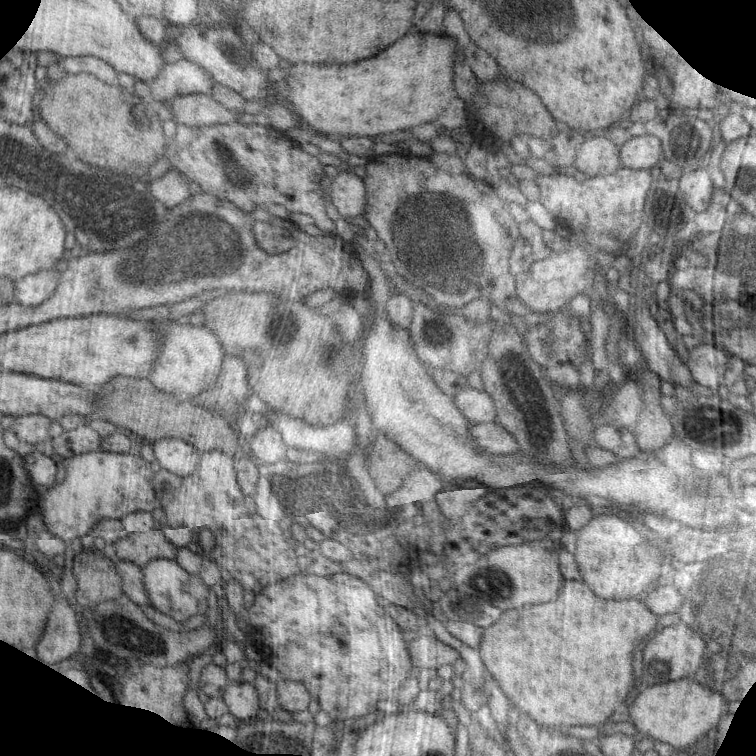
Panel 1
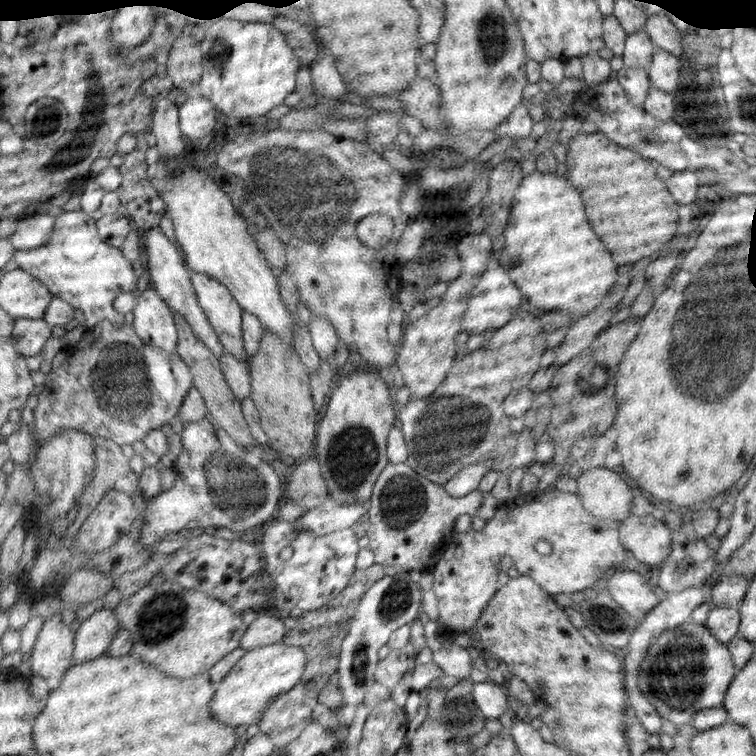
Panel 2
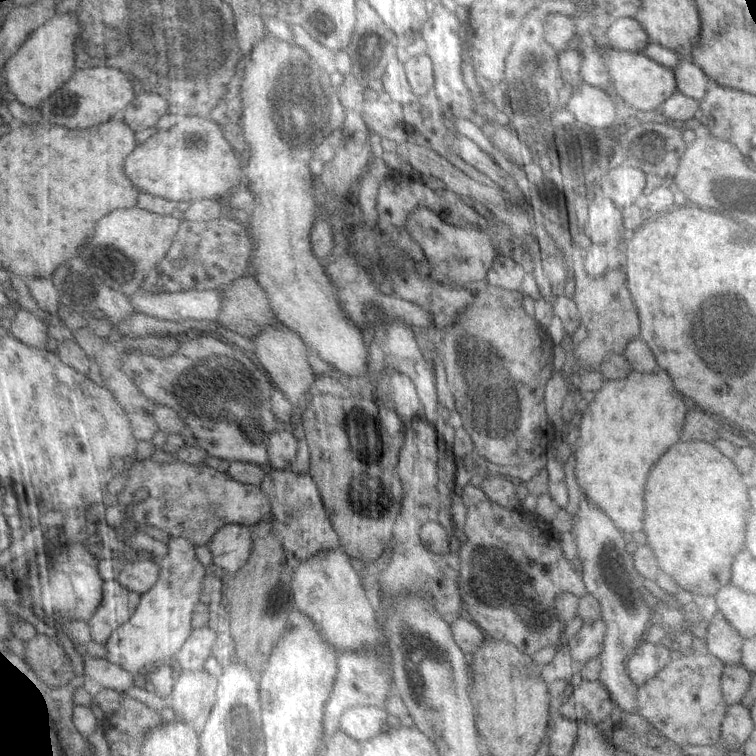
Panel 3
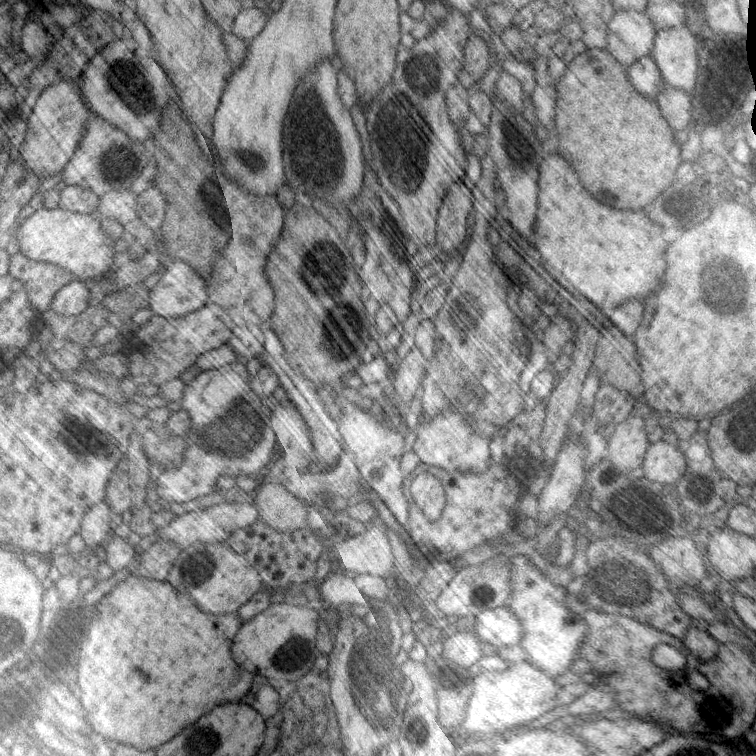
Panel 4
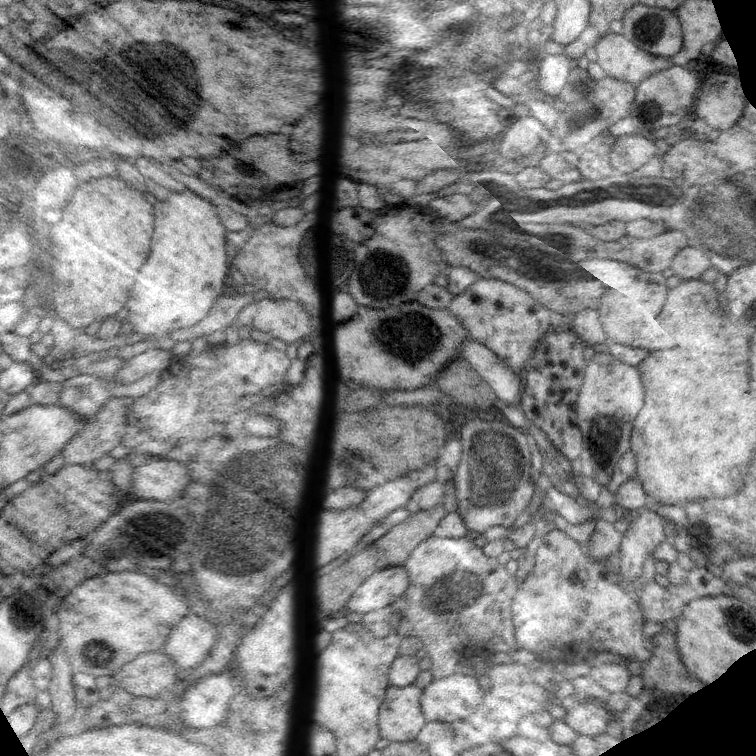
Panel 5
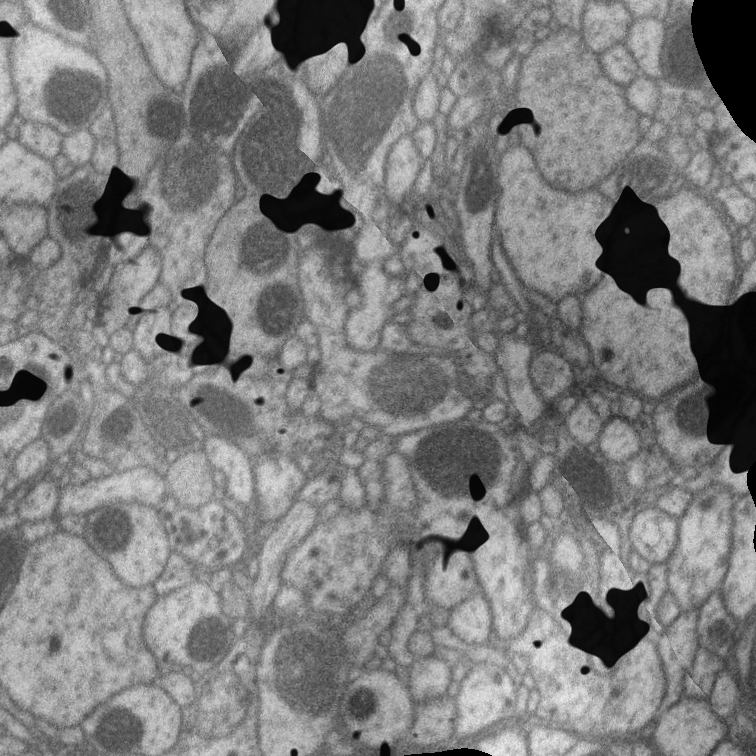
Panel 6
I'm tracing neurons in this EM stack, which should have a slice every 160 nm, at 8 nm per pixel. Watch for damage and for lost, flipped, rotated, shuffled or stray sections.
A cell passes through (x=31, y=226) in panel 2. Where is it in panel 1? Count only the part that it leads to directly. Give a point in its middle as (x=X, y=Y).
(x=41, y=467)

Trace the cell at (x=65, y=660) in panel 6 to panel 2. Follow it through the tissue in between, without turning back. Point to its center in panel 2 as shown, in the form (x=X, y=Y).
(x=125, y=741)

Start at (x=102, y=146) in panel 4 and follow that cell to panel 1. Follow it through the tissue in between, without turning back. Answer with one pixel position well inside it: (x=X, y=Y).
(x=32, y=428)

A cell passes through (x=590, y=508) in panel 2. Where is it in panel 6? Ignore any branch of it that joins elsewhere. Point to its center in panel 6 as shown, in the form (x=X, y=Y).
(x=583, y=424)

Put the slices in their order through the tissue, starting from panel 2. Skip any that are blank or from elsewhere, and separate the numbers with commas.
2, 5, 1, 3, 4, 6

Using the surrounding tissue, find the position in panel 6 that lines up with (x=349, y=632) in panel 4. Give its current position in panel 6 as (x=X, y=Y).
(x=272, y=613)

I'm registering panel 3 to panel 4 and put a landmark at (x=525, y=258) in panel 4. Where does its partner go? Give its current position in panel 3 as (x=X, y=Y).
(x=568, y=440)

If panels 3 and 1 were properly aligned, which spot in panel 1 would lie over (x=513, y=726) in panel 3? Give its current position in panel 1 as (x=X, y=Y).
(x=100, y=126)

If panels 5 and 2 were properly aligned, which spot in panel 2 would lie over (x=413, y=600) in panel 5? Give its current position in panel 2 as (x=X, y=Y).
(x=126, y=341)

